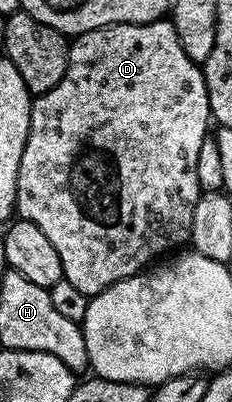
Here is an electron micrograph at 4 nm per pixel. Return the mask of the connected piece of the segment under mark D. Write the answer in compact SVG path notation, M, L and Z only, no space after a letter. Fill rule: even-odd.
M160 18L155 23L111 23L109 27L97 27L94 31L77 36L70 43L64 77L52 90L37 96L30 104L28 141L24 145L24 157L20 157L20 173L16 177L17 218L32 221L32 225L40 225L44 237L48 237L56 253L60 253L63 279L76 285L76 289L80 289L80 293L87 297L99 295L105 287L147 270L165 256L162 254L166 250L177 252L183 245L190 243L192 217L200 194L196 161L200 158L200 145L204 145L208 138L209 131L206 130L209 127L212 127L212 116L206 76L203 68L186 55L170 21Z

